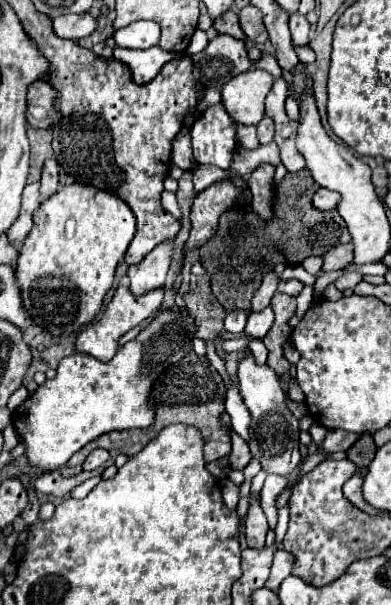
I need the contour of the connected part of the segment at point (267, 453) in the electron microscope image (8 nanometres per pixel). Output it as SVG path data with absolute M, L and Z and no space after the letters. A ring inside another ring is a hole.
M247 354L239 364L239 390L251 414L249 442L247 442L251 456L261 462L261 468L267 474L279 474L279 476L293 474L301 462L299 422L285 404L285 396L277 380L277 374L269 366L257 366L253 358Z

